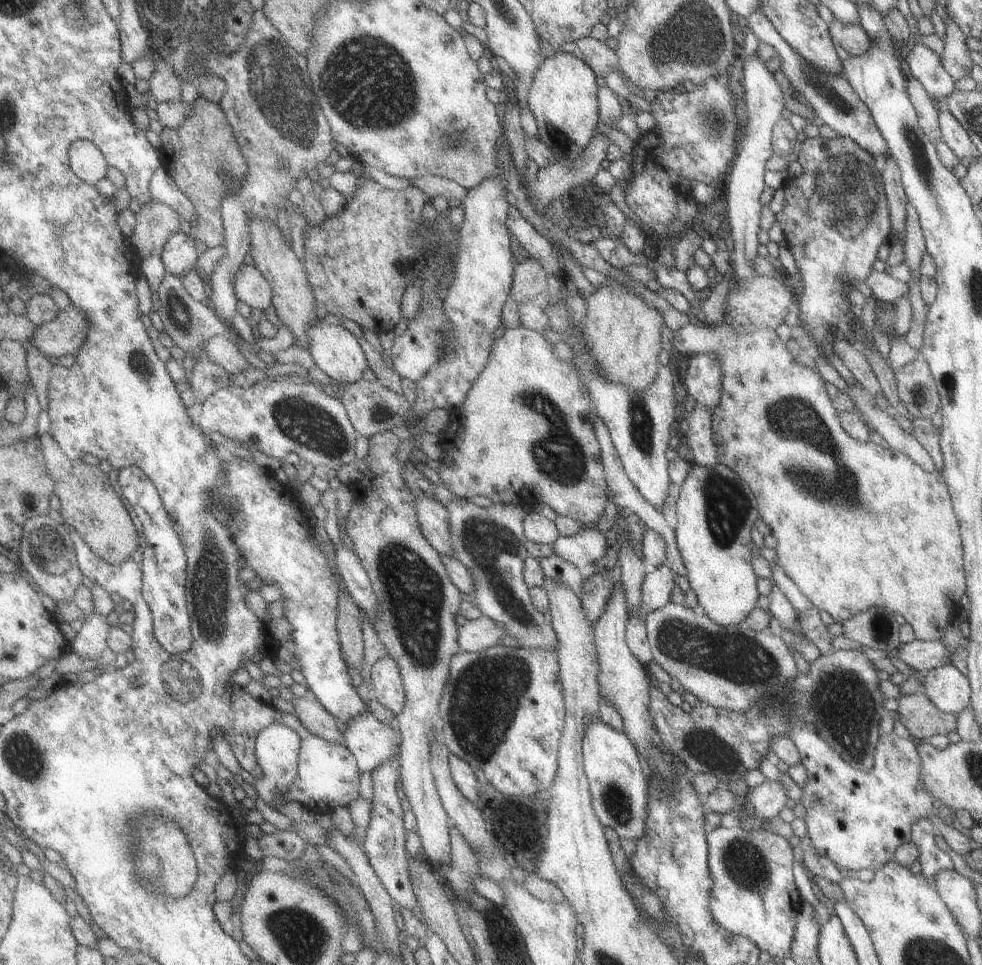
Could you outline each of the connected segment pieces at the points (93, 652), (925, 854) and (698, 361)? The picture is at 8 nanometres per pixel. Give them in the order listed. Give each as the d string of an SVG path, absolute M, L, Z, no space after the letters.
M95 610L87 614L83 628L72 642L72 651L82 659L90 658L99 661L109 649L109 636L113 626L108 616L102 616Z
M927 818L912 824L911 842L918 846L921 873L926 880L933 880L942 870L953 868L953 857L938 844L938 830Z
M706 354L693 355L689 360L685 384L697 404L713 410L722 394L722 366L718 358Z

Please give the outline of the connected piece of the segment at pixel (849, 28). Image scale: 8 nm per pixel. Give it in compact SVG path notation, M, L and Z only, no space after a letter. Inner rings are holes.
M834 19L828 24L828 34L836 48L844 48L848 54L854 56L866 52L870 48L870 36L866 30L857 24L842 24Z

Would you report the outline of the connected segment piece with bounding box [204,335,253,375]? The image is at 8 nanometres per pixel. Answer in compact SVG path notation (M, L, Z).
M216 335L210 342L204 344L204 350L210 354L210 358L224 366L233 375L240 374L253 368L246 356L242 354L238 344L232 338L224 335Z

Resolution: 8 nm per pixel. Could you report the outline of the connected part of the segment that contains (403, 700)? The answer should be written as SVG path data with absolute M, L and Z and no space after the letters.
M393 656L380 659L374 666L372 693L384 706L394 710L399 715L405 711L406 703L409 702L409 694L405 687L401 665Z

